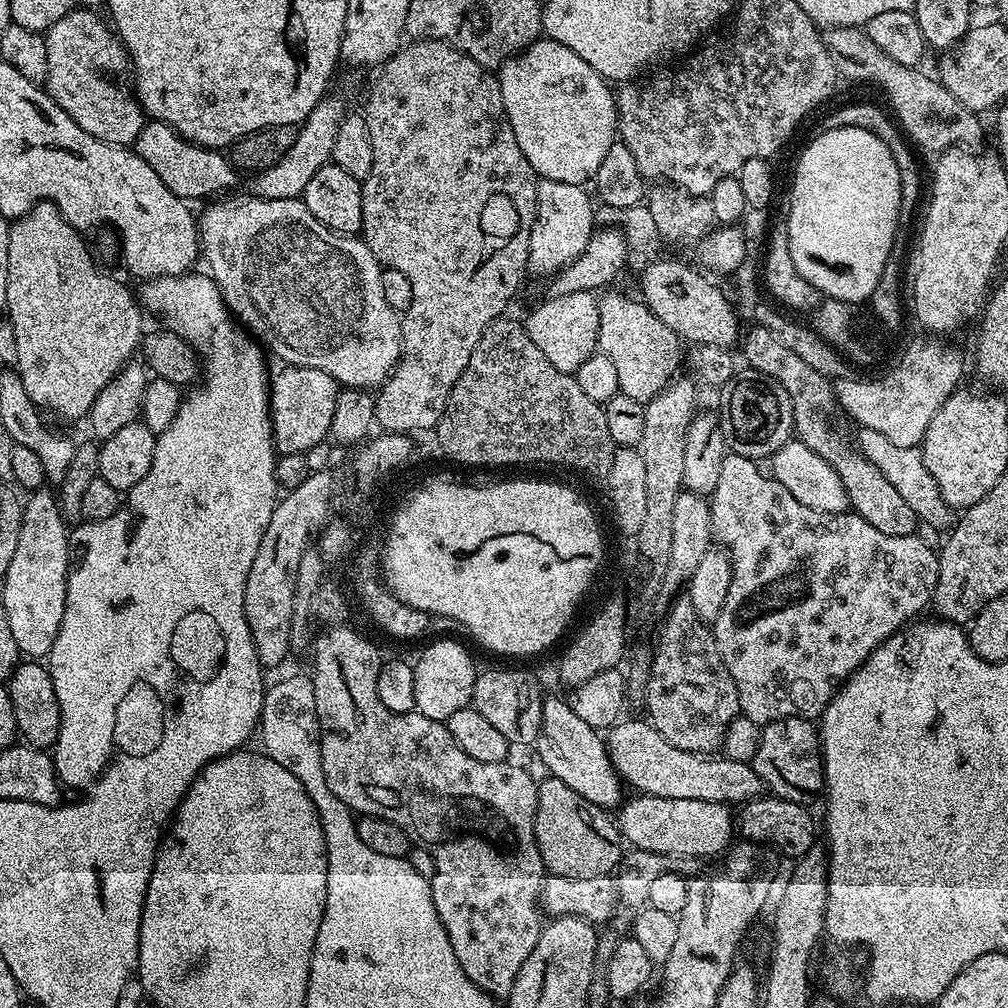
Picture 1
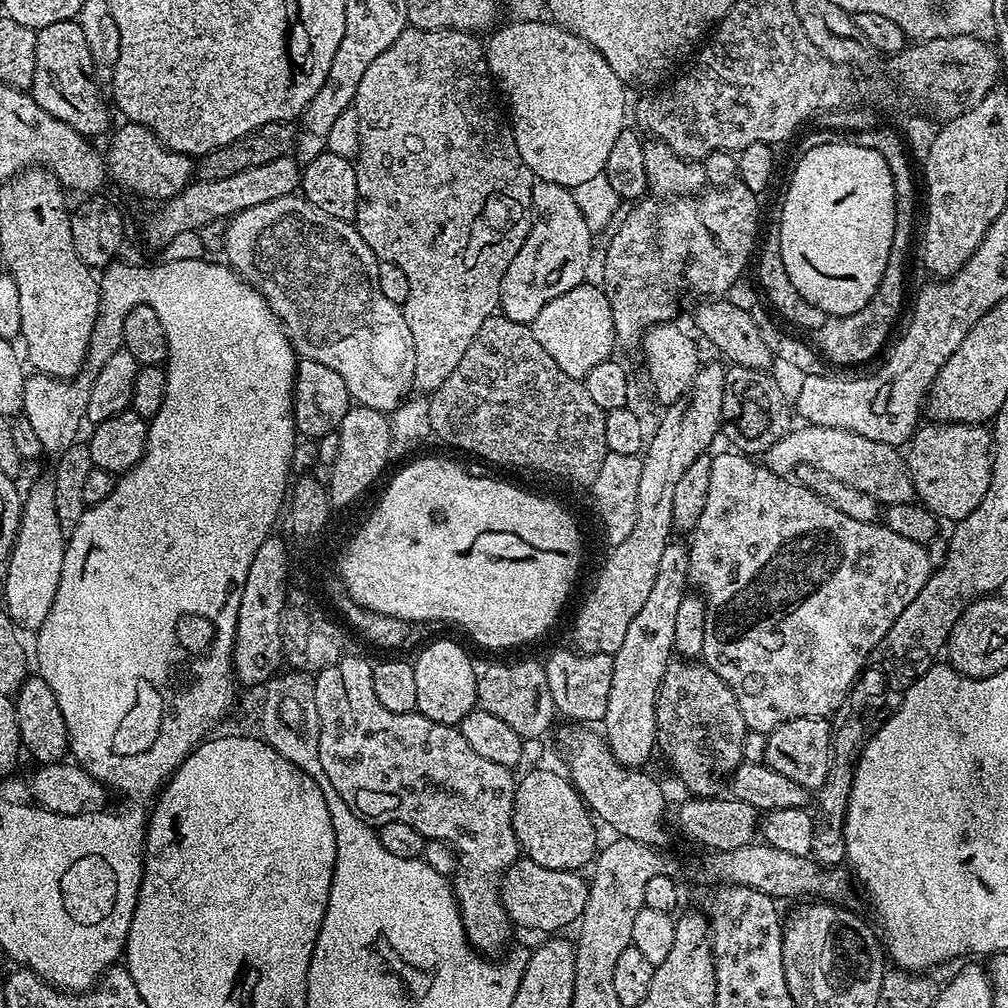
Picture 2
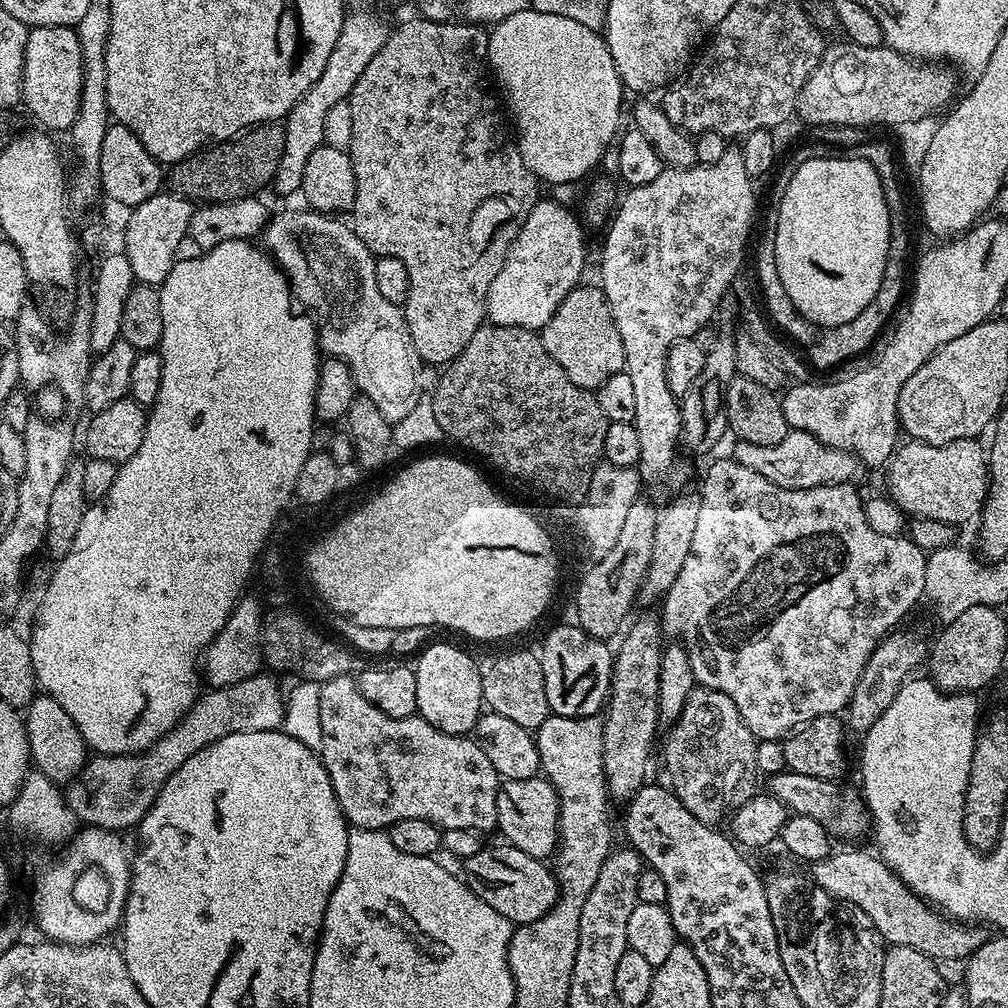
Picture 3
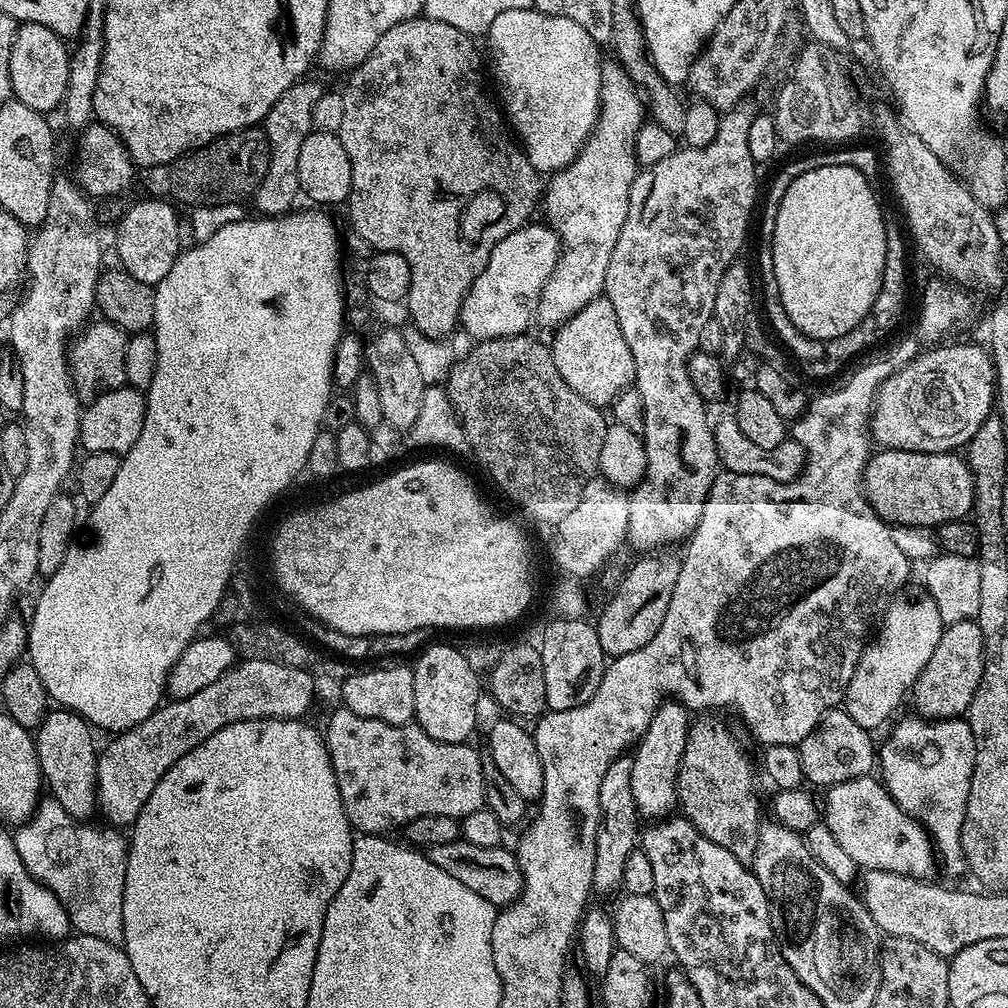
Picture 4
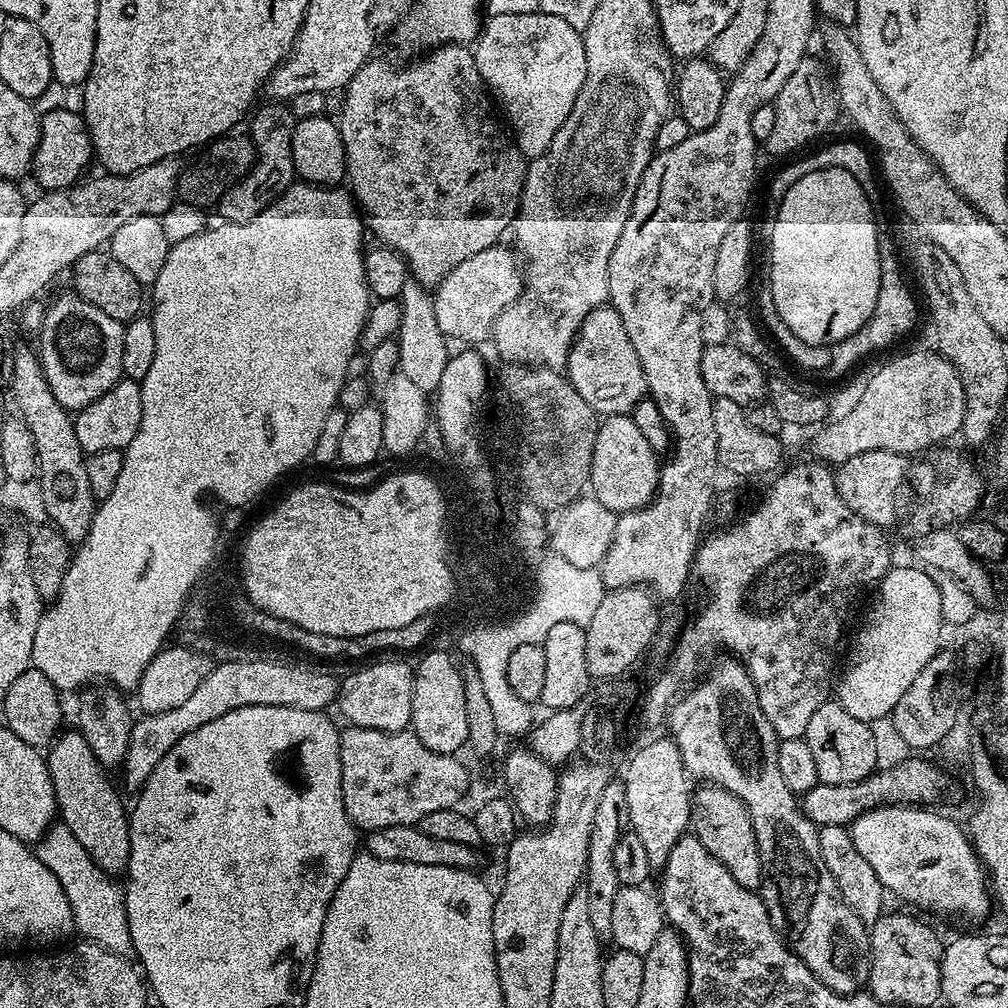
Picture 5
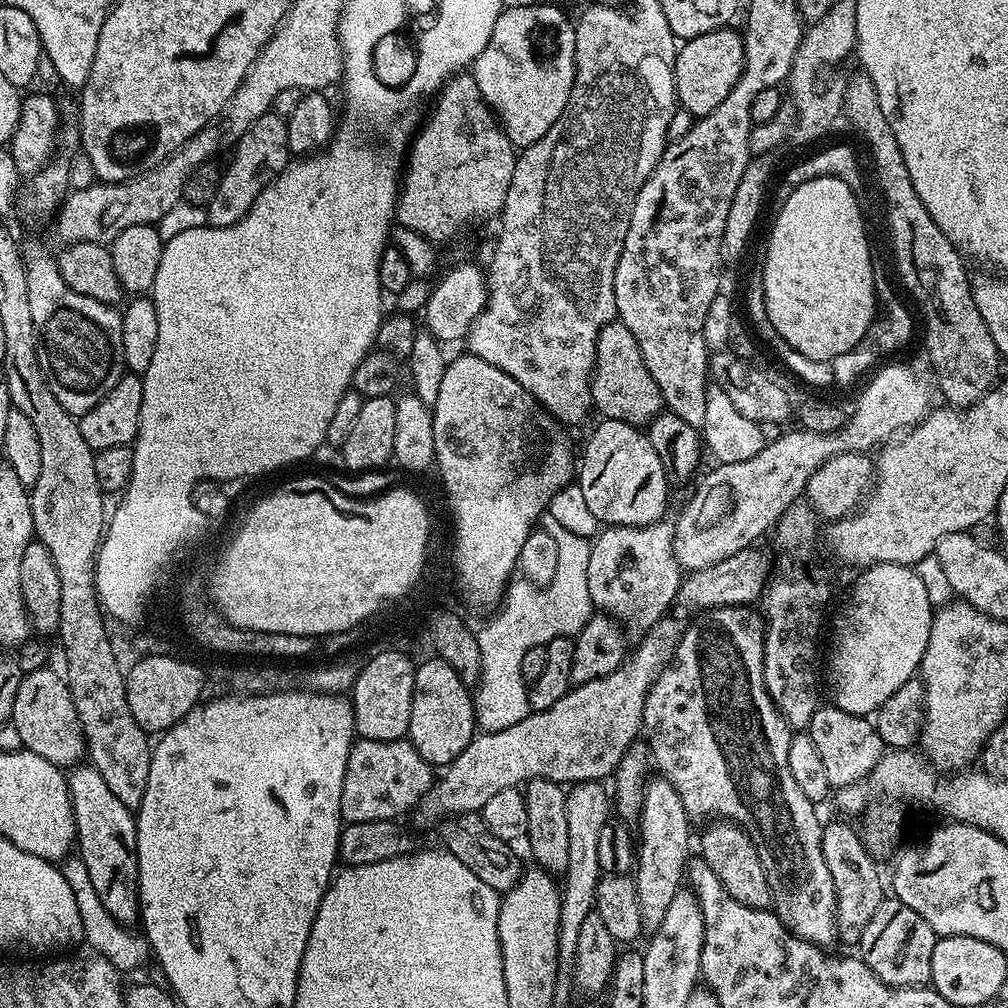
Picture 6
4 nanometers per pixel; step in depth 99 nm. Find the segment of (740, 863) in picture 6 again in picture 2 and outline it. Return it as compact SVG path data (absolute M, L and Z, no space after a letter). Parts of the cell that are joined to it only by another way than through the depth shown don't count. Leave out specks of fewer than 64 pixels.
M676 658L668 665L656 699L656 747L672 763L676 776L689 788L693 797L715 796L725 791L738 765L745 763L744 735L749 728L744 725L738 698L730 686L710 666L692 658Z

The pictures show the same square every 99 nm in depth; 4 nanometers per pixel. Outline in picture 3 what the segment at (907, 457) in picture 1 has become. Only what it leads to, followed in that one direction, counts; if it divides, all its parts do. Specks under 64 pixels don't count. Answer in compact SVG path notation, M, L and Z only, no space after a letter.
M790 430L786 438L782 438L782 442L774 446L754 446L754 442L745 440L739 441L735 446L734 458L742 466L746 466L746 470L754 470L754 474L762 474L770 482L790 490L806 490L823 484L846 484L855 481L855 476L862 469L859 455L823 444L811 430Z

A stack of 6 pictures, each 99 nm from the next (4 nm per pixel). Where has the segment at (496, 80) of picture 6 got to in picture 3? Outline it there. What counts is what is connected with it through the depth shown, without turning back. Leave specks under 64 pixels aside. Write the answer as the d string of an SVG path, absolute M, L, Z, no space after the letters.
M529 6L499 21L489 31L488 62L495 83L497 80L504 87L502 100L514 125L514 139L537 181L572 184L582 179L603 158L608 143L610 148L617 139L621 131L620 103L626 97L626 89L620 82L614 58L610 58L608 43L597 29L582 26L582 22L562 14L542 14Z

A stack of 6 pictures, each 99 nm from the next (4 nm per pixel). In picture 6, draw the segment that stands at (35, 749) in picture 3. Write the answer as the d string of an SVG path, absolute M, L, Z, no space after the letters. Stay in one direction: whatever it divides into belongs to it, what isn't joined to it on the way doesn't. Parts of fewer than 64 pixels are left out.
M84 762L73 767L67 773L68 793L72 799L74 810L74 824L76 826L76 843L78 857L89 871L98 892L98 898L114 919L125 926L132 926L140 918L140 887L138 886L138 866L136 865L136 818L133 809L122 806L118 797L110 791L110 786L102 779L102 774L92 767L91 763Z

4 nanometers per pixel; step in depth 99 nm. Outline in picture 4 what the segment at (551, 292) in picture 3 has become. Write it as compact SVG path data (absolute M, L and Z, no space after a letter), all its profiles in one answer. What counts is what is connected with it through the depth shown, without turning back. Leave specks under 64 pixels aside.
M529 222L523 228L514 230L514 234L506 234L498 246L490 254L482 274L474 278L470 290L464 299L464 305L460 307L461 329L465 328L473 337L473 341L493 340L503 336L523 336L529 331L528 327L533 327L536 319L536 307L542 298L542 290L546 282L554 274L556 263L560 257L560 239L556 236L553 228L547 223Z

